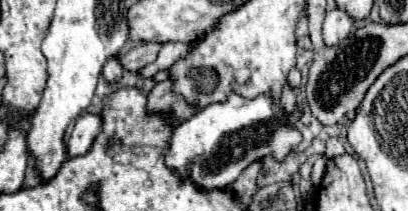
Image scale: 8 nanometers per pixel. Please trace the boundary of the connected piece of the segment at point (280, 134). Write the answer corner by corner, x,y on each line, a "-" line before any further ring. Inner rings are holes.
229,94
221,104
209,104
173,130
165,164
181,178
191,178
201,190
221,190
231,184
251,162
265,156
283,160
301,142
301,132
287,126
287,116
269,96
245,100

